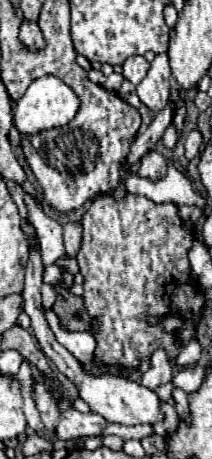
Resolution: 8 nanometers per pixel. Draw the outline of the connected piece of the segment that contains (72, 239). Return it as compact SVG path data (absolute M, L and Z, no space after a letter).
M65 223L63 239L65 239L65 257L75 257L83 241L83 227L79 223Z

